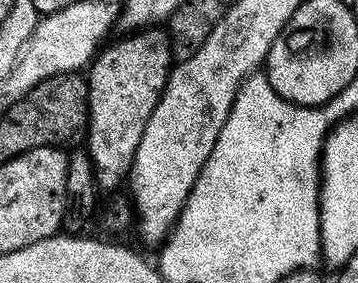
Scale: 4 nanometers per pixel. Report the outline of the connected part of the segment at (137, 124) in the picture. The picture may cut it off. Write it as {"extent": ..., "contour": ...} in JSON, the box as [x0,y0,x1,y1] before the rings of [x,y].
{"extent":[85,26,173,191],"contour":[[[158,26],[127,33],[116,43],[102,48],[85,71],[87,82],[87,125],[85,150],[95,172],[96,188],[111,191],[130,172],[158,99],[173,68],[173,44],[166,30]]]}

